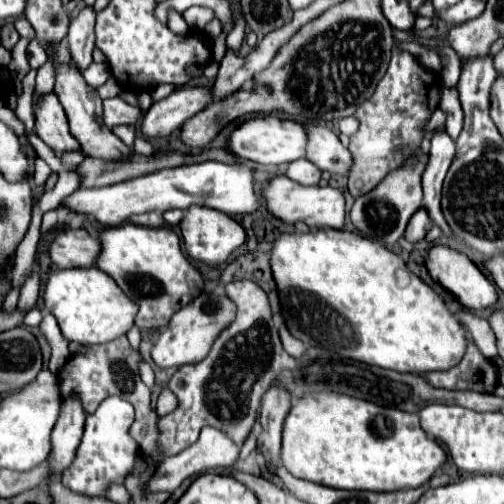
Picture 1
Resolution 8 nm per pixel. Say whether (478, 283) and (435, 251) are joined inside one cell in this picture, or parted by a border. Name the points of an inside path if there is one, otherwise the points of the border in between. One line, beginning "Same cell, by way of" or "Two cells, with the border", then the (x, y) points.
Same cell, by way of (458, 266)

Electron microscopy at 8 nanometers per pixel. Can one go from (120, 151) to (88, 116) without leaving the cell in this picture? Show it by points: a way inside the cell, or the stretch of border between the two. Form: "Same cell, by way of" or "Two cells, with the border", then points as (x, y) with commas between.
Same cell, by way of (96, 139)

